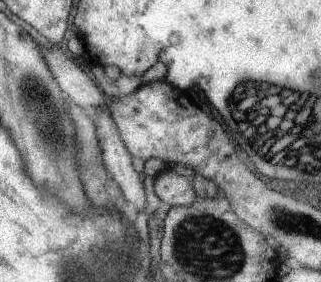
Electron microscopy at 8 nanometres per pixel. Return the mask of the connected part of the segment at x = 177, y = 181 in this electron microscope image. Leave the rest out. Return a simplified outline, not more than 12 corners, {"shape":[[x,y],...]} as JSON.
{"shape":[[172,168],[159,172],[154,191],[171,208],[197,196],[191,178]]}

